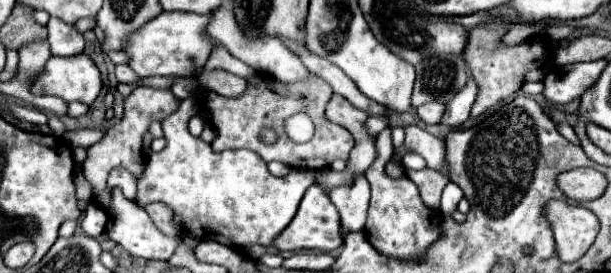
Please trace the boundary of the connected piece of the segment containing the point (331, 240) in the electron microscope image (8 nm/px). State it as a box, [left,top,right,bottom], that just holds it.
[273,185,343,251]

